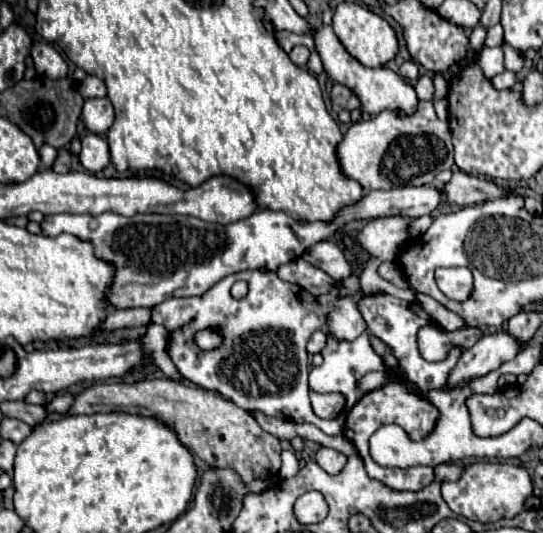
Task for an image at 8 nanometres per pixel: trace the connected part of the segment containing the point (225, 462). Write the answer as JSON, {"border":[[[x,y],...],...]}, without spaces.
{"border":[[[146,378],[134,384],[94,384],[74,396],[70,414],[96,414],[96,412],[130,412],[156,416],[172,426],[180,440],[196,452],[210,468],[230,468],[244,484],[256,478],[266,480],[280,470],[280,440],[264,432],[258,422],[234,402],[216,392],[202,390],[192,384],[180,384],[170,378]]]}

